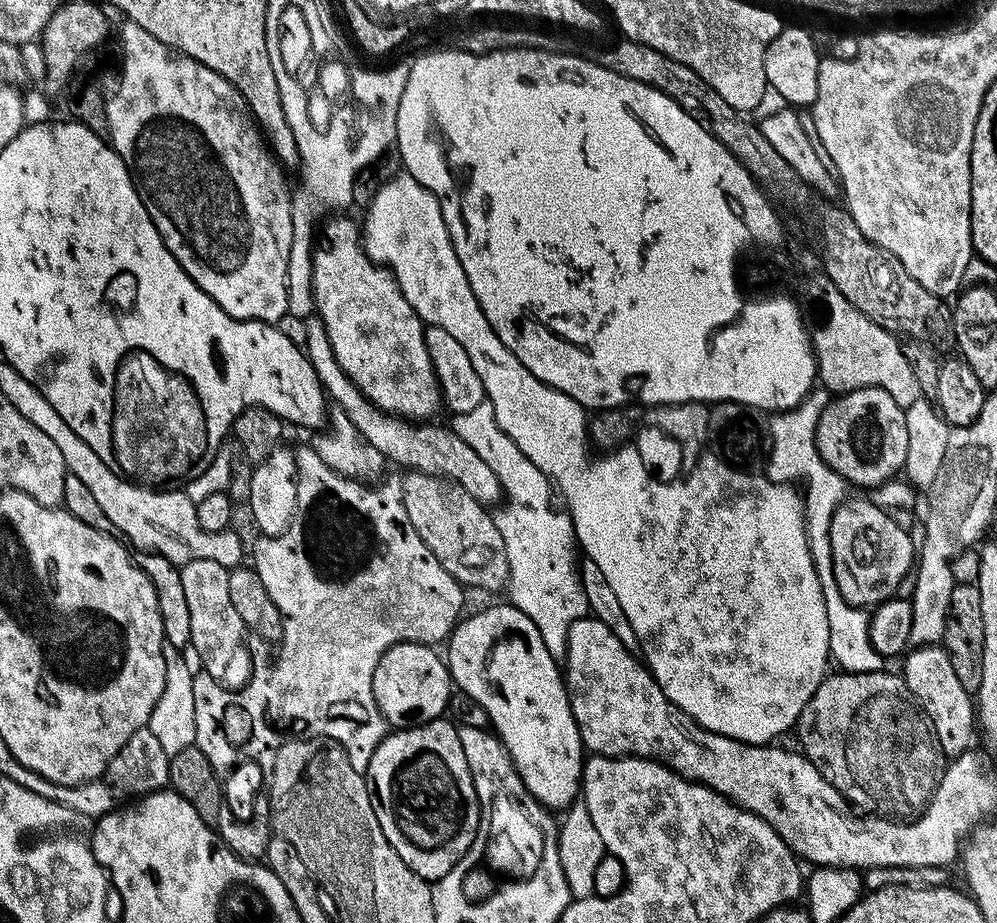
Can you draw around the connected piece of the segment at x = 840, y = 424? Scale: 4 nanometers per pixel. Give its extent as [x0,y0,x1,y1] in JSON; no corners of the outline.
[816,388,906,490]

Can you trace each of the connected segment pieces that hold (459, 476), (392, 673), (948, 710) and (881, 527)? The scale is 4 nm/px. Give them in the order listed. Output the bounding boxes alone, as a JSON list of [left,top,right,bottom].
[[302,318,502,506],[372,644,454,729],[903,646,978,758],[830,499,914,610]]

